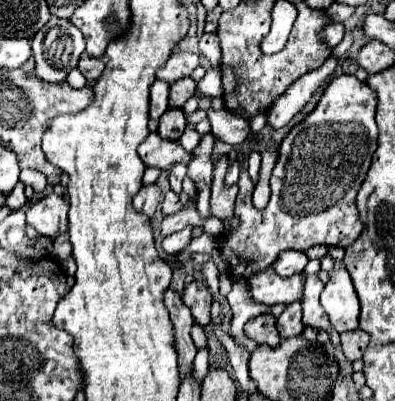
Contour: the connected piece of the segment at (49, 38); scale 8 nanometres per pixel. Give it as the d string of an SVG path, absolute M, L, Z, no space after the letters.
M51 16L33 36L31 50L35 58L33 74L43 82L59 84L77 66L85 50L85 38L69 20Z

